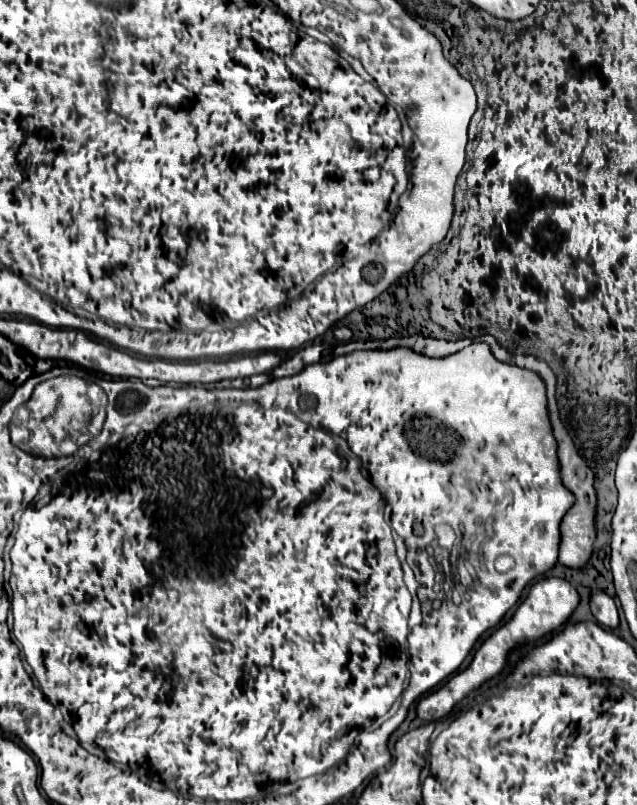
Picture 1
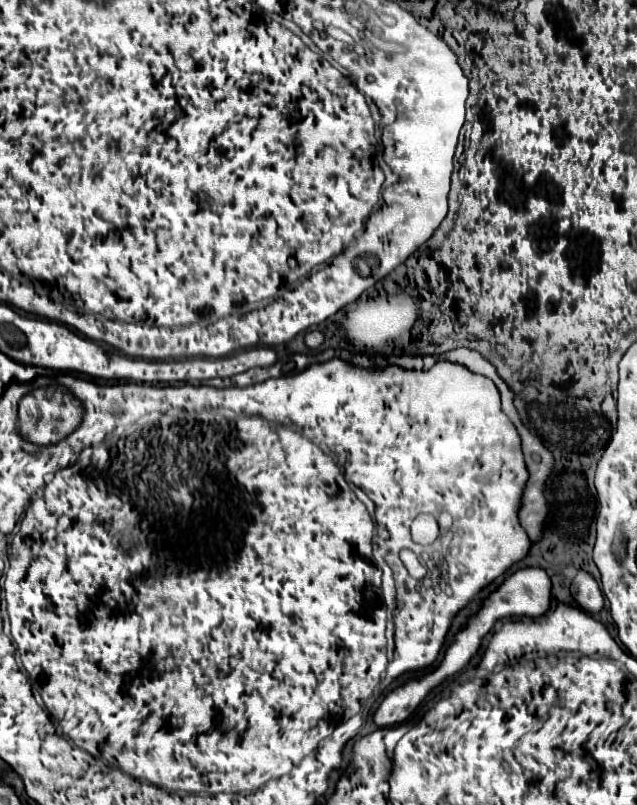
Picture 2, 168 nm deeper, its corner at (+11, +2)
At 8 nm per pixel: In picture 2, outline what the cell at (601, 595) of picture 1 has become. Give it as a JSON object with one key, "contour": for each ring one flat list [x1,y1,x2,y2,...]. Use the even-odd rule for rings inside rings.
{"contour":[[580,570,576,574,576,578,572,580,570,590,572,590,572,596,576,598,578,606,584,608,586,612,600,612,602,610,604,594,602,594,600,586,596,584,596,580,588,572]]}

